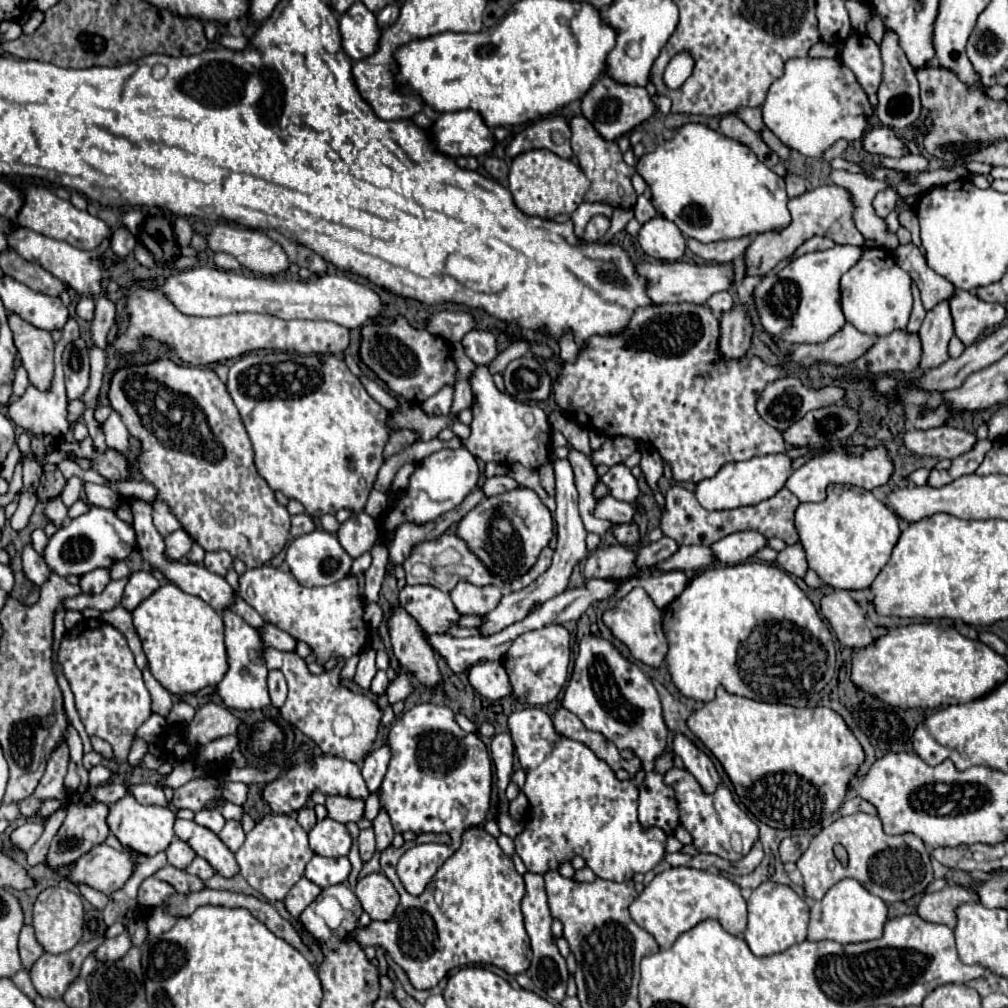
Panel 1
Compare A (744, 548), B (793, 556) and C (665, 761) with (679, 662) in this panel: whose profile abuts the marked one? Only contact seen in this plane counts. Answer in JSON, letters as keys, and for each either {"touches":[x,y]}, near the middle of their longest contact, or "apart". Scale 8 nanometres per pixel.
{"A":{"touches":[735,563]},"B":{"touches":[783,568]},"C":"apart"}

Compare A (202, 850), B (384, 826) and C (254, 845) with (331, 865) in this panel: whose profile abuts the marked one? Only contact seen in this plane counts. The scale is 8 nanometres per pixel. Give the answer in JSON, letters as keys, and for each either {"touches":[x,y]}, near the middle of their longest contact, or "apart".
{"A":"apart","B":"apart","C":{"touches":[307,863]}}

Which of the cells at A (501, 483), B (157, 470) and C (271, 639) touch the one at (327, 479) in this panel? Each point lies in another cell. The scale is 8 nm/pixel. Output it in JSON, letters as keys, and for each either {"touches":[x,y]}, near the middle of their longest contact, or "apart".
{"A":"apart","B":{"touches":[248,437]},"C":"apart"}

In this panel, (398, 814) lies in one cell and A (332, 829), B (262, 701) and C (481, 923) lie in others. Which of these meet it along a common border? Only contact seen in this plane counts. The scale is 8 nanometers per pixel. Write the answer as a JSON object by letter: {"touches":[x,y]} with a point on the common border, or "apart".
{"A":"apart","B":"apart","C":{"touches":[470,827]}}

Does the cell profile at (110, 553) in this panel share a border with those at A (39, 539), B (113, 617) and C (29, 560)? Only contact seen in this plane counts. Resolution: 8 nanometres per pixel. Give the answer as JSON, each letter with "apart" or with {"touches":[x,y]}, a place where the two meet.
{"A":{"touches":[46,546]},"B":"apart","C":{"touches":[46,564]}}

